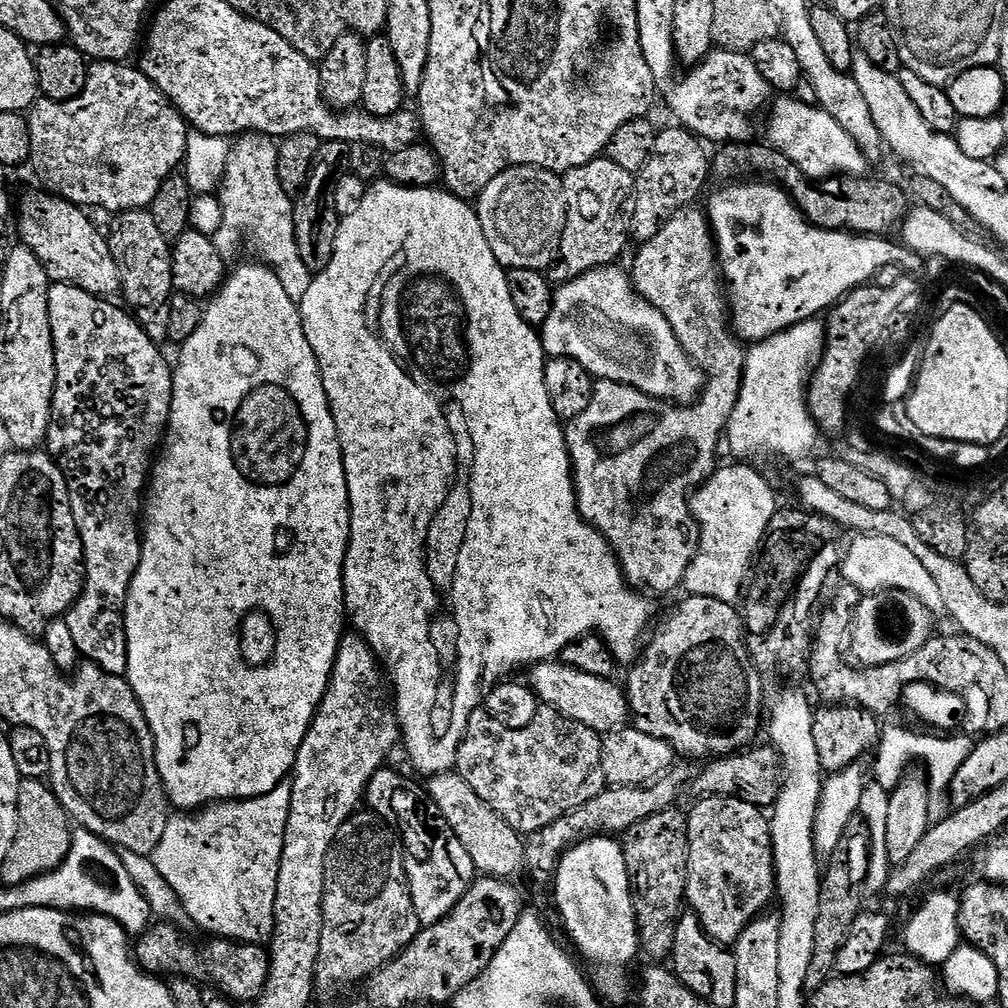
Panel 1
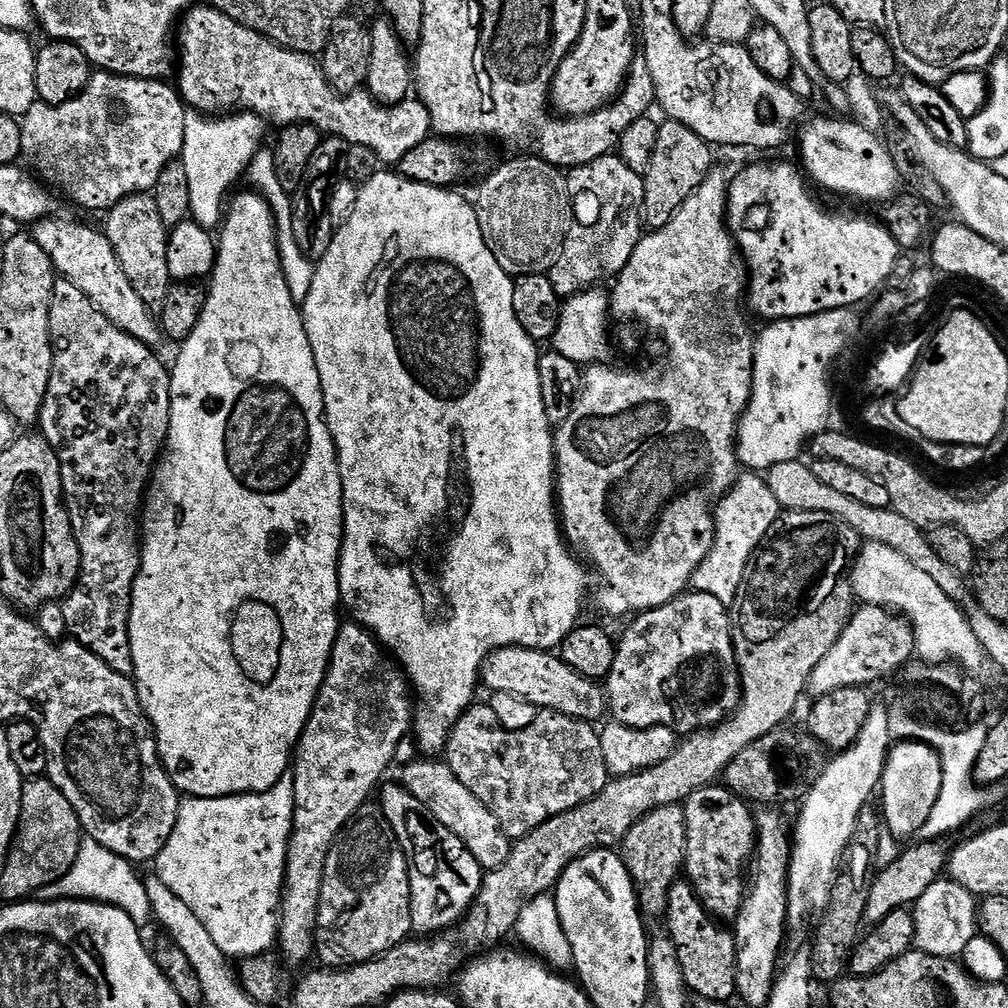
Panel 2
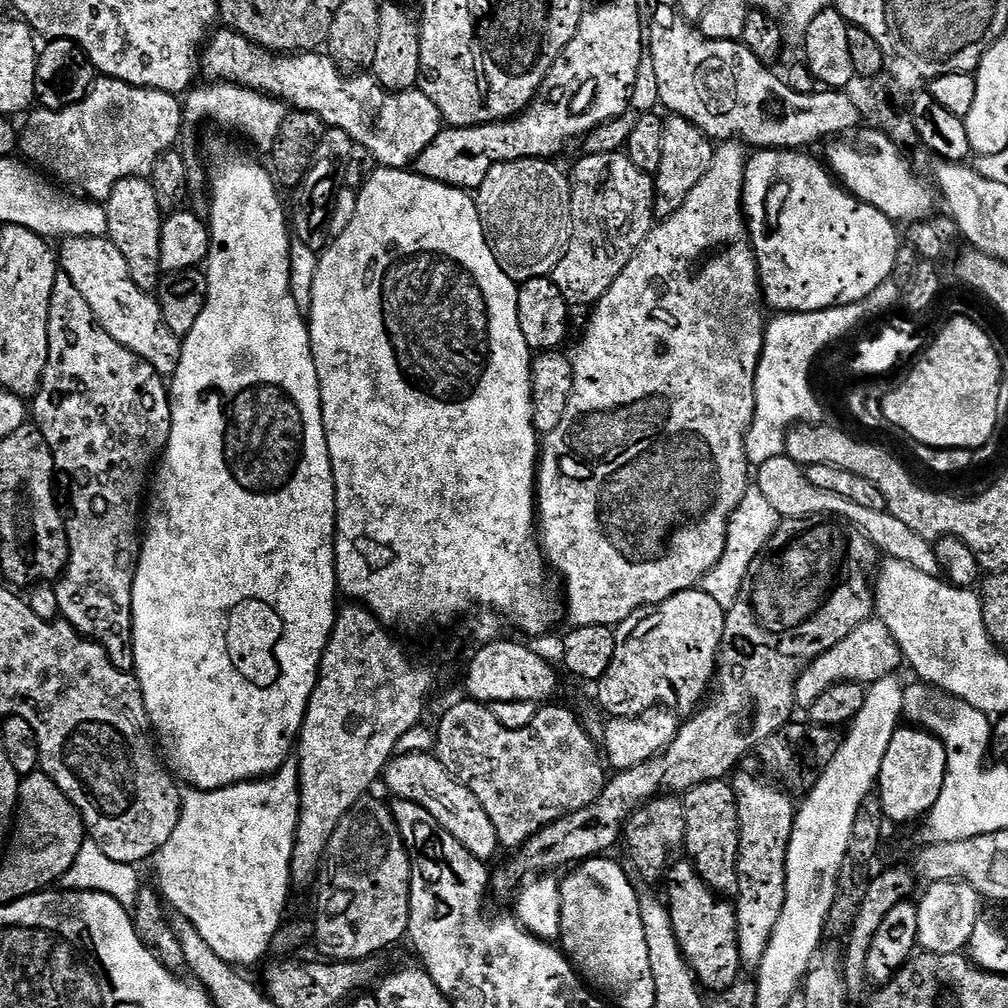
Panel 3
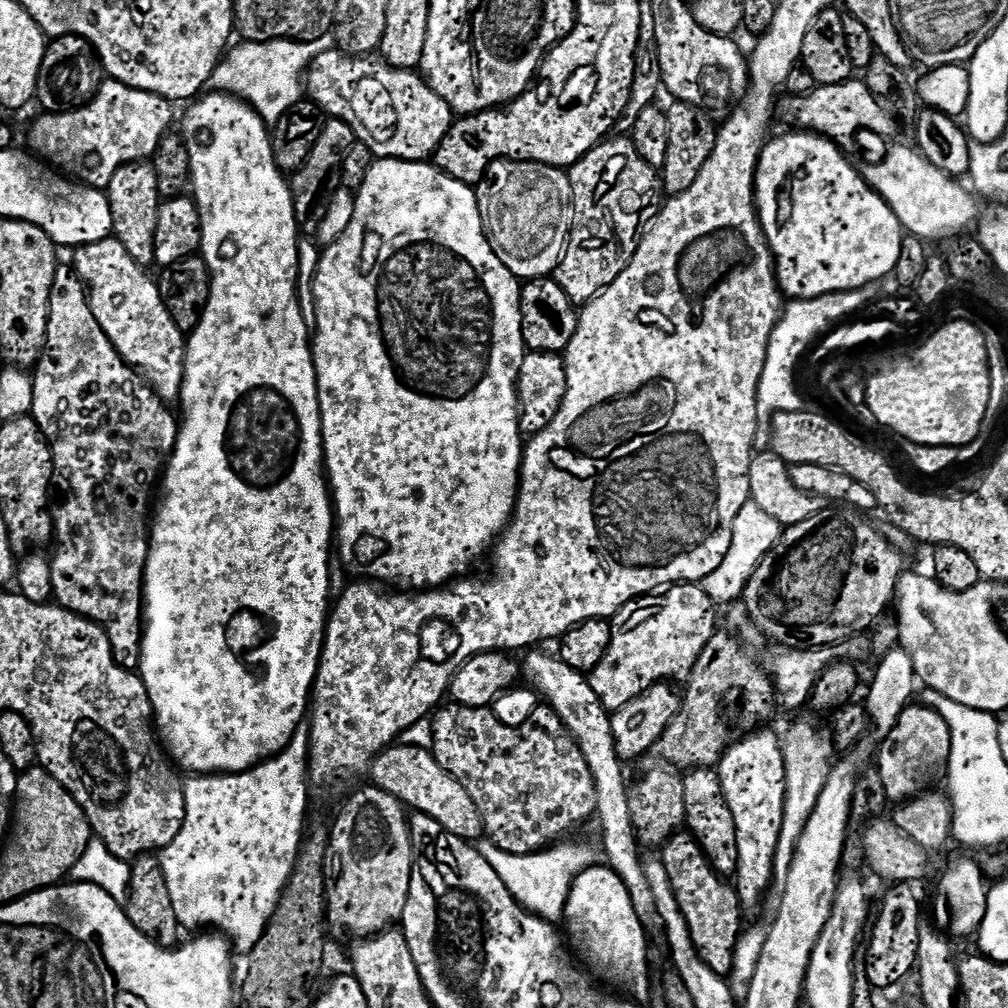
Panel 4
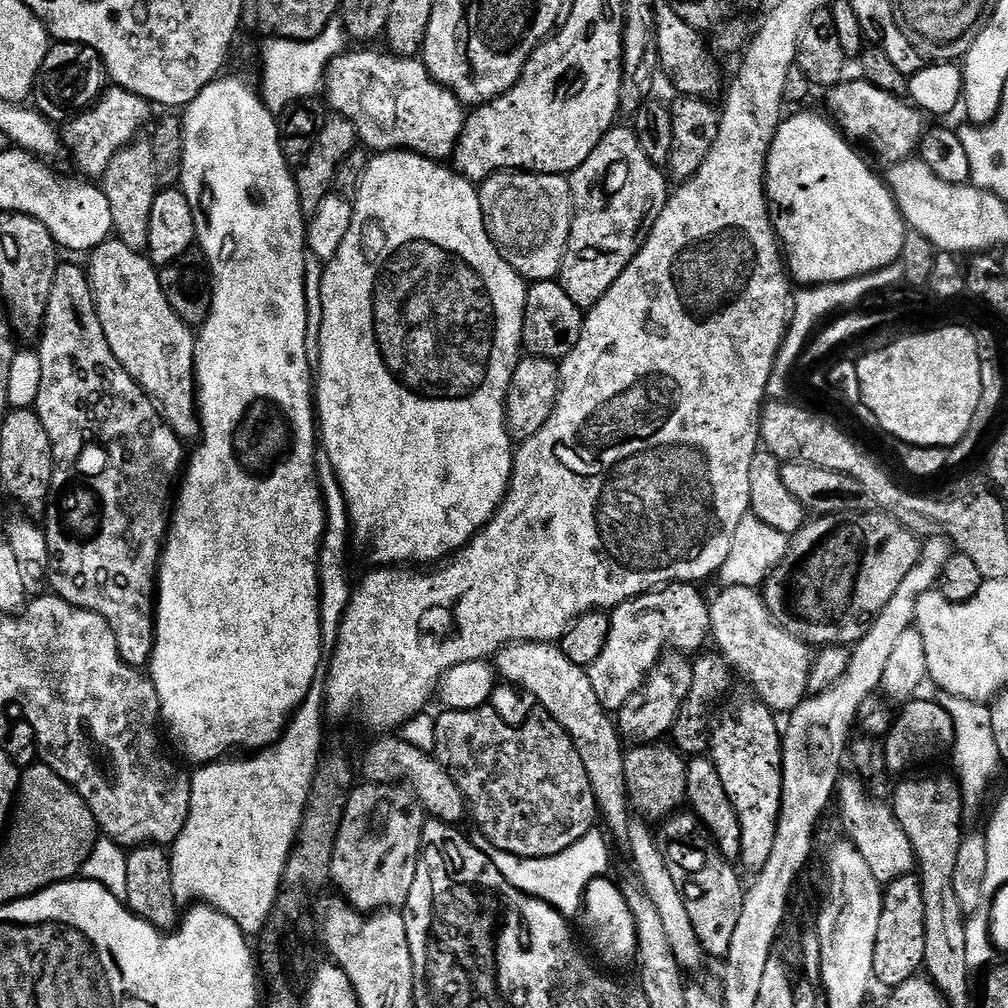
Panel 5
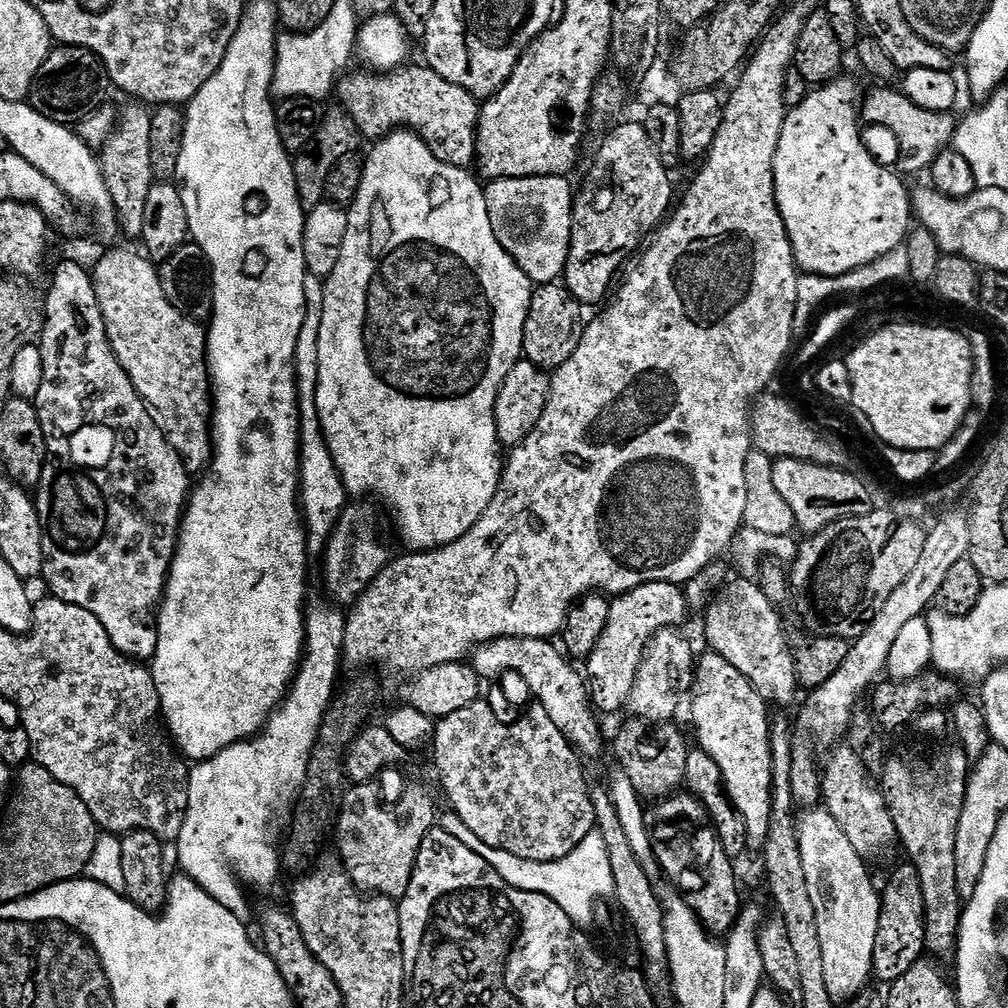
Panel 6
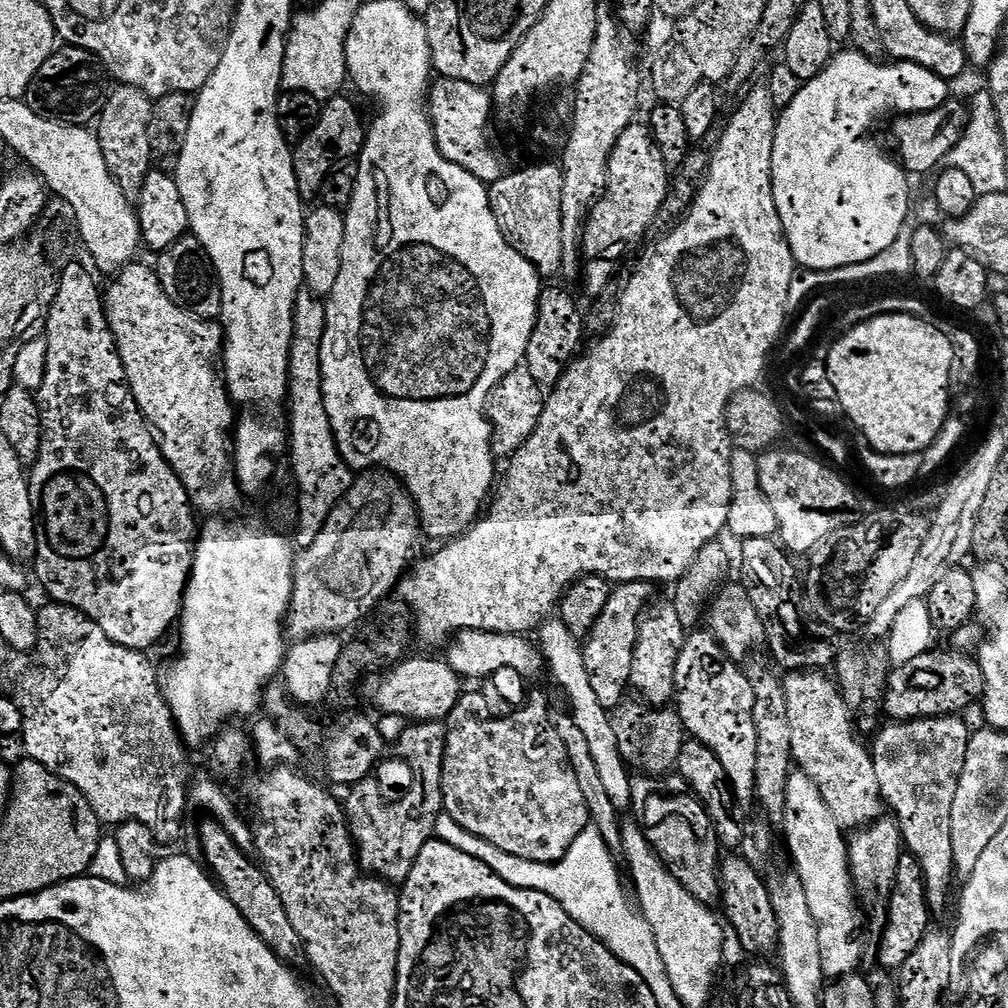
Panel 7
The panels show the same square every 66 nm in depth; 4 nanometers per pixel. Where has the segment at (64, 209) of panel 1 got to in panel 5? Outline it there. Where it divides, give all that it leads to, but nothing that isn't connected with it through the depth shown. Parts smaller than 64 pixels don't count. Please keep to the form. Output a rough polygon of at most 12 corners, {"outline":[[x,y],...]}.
{"outline":[[115,238],[86,264],[114,358],[181,441],[200,434],[196,336],[157,265]]}

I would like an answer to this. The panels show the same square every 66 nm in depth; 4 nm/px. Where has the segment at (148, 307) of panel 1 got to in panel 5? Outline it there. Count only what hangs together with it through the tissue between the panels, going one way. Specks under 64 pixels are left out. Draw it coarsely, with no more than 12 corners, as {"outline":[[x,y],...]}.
{"outline":[[151,143],[118,150],[102,187],[115,239],[143,253],[158,191]]}

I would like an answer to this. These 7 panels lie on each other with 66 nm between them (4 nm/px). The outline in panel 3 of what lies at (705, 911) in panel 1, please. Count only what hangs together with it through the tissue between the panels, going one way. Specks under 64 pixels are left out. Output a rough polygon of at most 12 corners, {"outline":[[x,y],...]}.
{"outline":[[727,779],[683,793],[684,848],[717,894],[735,893],[736,792]]}

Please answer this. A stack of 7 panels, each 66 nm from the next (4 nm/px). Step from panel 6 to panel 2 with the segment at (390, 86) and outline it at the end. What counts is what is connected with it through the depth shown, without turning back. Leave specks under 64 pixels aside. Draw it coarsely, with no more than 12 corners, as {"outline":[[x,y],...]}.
{"outline":[[217,8],[179,21],[178,91],[205,114],[312,124],[399,165],[419,98],[338,93],[311,55]]}

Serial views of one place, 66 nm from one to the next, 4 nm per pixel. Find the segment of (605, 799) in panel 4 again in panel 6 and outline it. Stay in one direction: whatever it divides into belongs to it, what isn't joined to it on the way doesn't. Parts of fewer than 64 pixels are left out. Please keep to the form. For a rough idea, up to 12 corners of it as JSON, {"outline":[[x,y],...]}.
{"outline":[[553,641],[477,645],[488,682],[517,672],[581,757],[600,752],[590,688]]}

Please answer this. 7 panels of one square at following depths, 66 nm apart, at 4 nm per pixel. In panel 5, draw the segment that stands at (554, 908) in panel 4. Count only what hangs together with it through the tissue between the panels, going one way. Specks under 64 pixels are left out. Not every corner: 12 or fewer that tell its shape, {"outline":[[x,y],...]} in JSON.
{"outline":[[605,833],[562,854],[523,860],[477,835],[474,843],[519,892],[565,918],[608,868]]}

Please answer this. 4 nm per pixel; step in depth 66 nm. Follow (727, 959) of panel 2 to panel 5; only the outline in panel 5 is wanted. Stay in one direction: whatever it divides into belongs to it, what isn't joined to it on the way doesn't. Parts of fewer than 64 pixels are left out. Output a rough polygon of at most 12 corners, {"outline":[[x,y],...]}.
{"outline":[[680,810],[658,850],[709,957],[724,958],[745,881]]}

